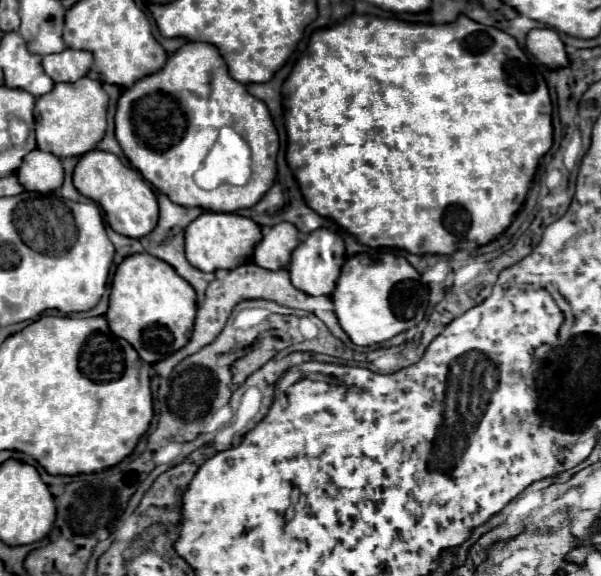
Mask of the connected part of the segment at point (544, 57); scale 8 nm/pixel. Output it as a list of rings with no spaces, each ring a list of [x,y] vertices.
[[[534,28],[528,32],[526,40],[528,52],[548,68],[564,68],[568,66],[564,42],[558,32],[552,28]]]

